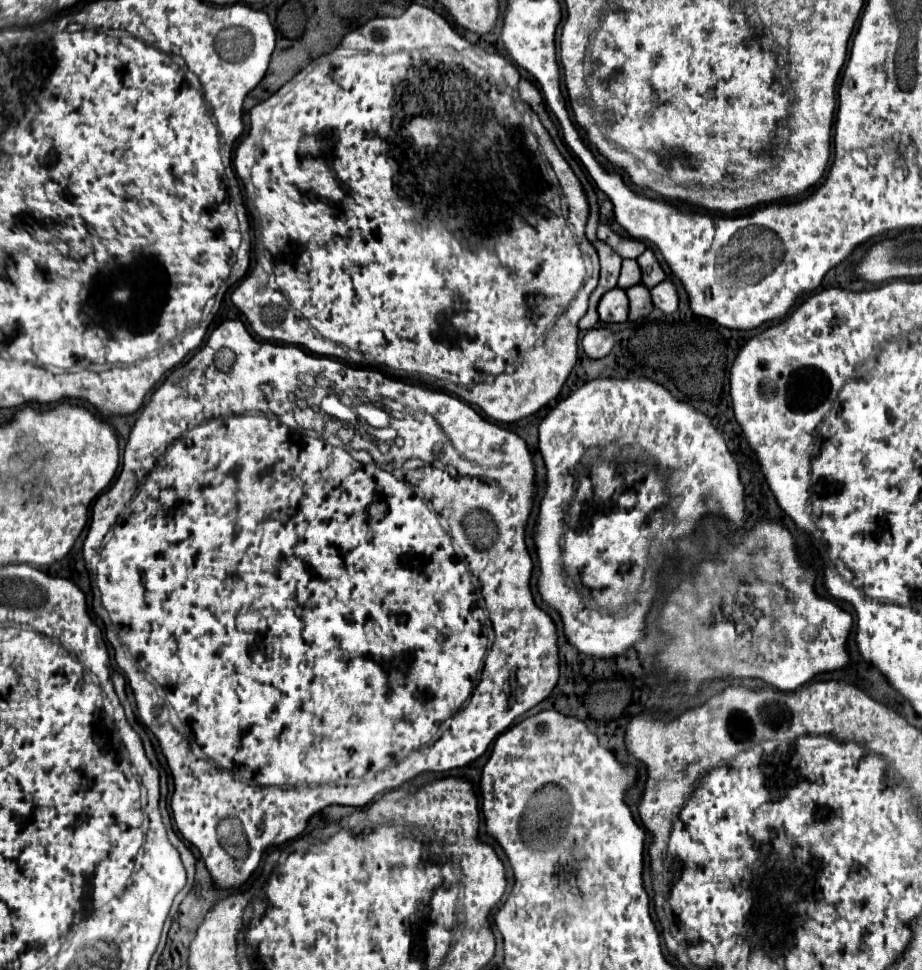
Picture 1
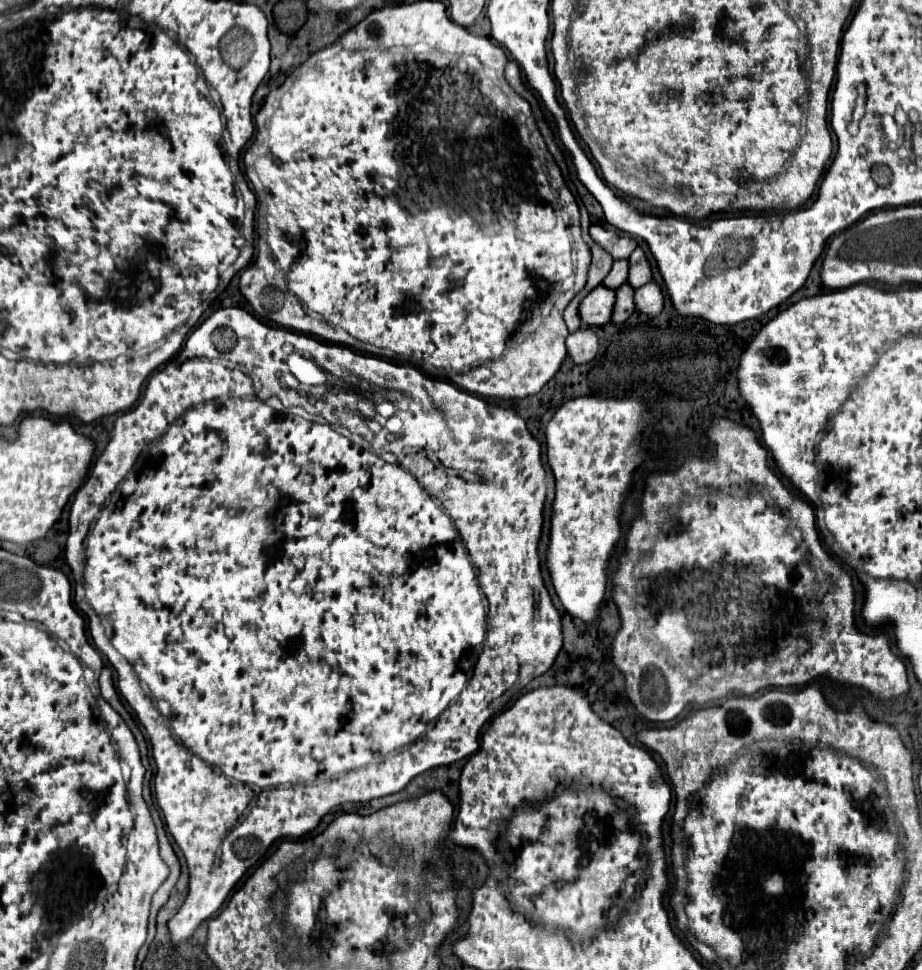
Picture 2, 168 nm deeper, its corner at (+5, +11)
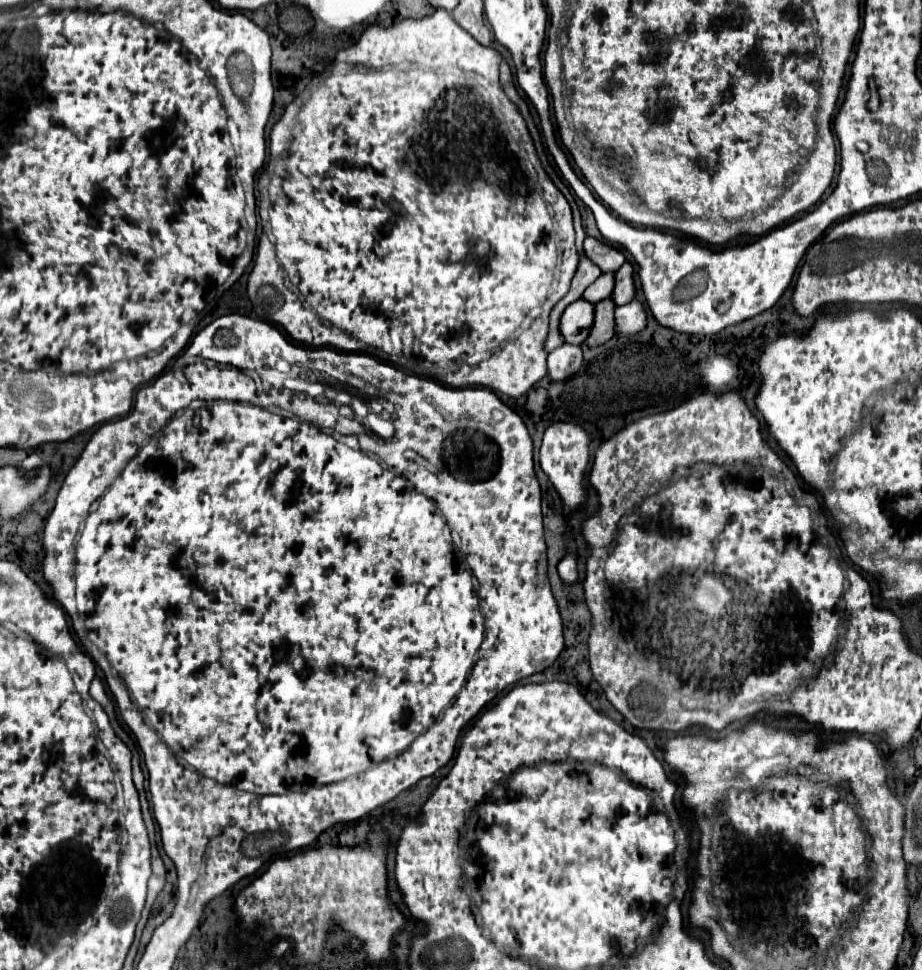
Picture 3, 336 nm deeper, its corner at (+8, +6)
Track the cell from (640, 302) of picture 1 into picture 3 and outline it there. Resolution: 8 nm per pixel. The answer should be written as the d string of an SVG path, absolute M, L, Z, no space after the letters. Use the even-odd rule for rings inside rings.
M606 298L604 302L596 304L596 320L594 320L592 332L590 332L588 340L586 340L588 346L600 346L600 344L608 342L616 334L614 310L616 310L616 304L612 302L612 298Z

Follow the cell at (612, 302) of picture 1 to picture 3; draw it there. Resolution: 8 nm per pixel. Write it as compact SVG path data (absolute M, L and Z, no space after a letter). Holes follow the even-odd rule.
M582 298L570 304L560 320L560 330L566 342L582 344L588 338L588 330L592 330L592 302L584 302Z

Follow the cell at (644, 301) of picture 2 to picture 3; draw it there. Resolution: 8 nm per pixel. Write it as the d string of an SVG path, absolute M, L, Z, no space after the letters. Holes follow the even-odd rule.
M634 298L632 302L616 308L616 330L620 334L636 334L644 330L646 324L648 324L648 312L644 302Z

